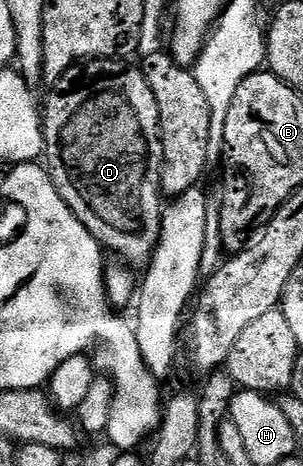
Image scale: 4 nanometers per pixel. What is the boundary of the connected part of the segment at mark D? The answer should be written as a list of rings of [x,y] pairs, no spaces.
[[[91,59],[85,63],[79,63],[70,68],[67,73],[53,82],[50,94],[44,97],[44,108],[42,114],[42,136],[44,138],[44,168],[54,181],[56,191],[68,203],[68,207],[76,215],[84,227],[99,245],[105,250],[110,250],[119,257],[129,268],[145,268],[156,248],[161,233],[161,219],[164,208],[162,195],[162,184],[160,183],[160,171],[162,170],[163,143],[162,132],[160,131],[160,111],[156,107],[156,98],[152,95],[152,87],[148,87],[148,79],[144,79],[141,68],[125,65],[127,62],[122,59]]]

